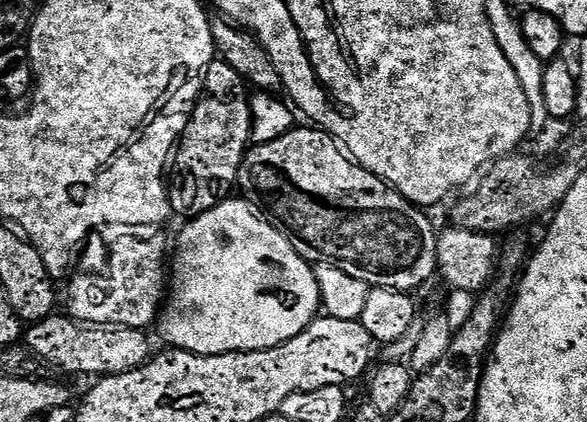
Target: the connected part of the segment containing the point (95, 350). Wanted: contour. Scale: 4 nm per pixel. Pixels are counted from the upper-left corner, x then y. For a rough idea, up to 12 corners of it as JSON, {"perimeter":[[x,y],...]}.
{"perimeter":[[53,315],[22,338],[45,366],[92,379],[134,371],[143,329]]}

